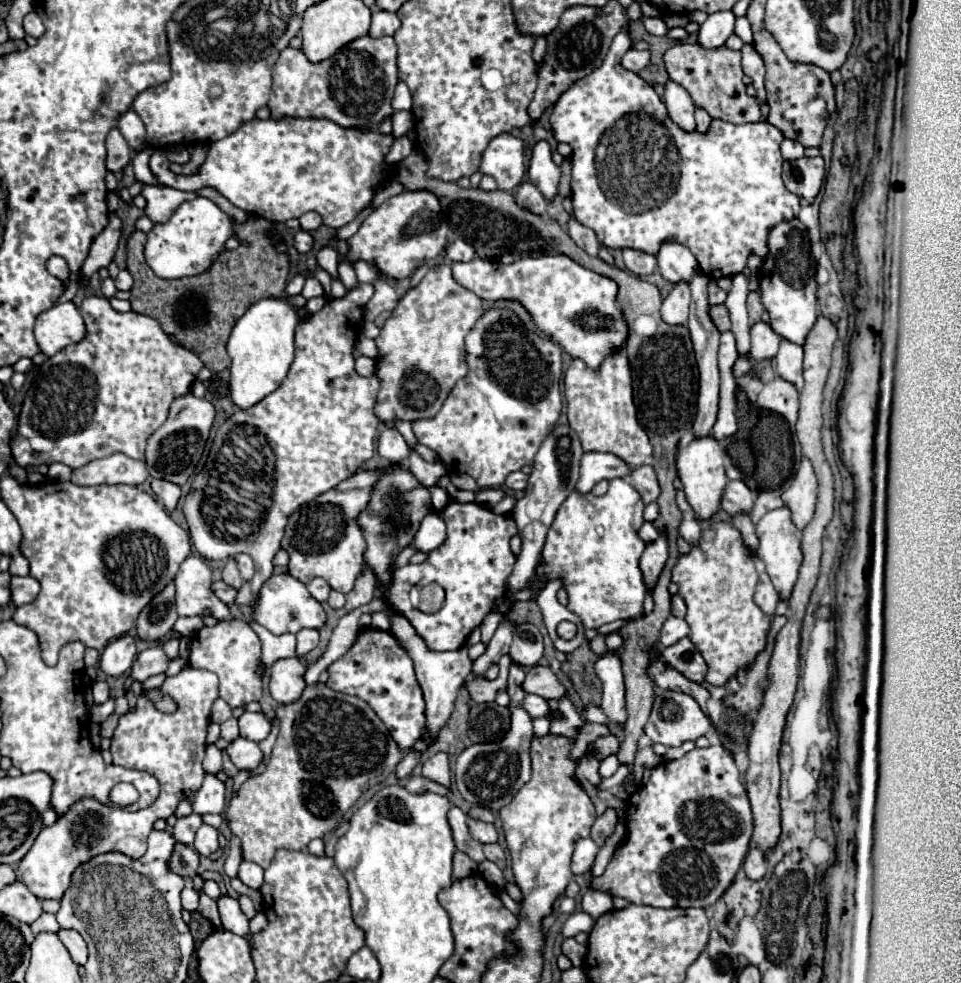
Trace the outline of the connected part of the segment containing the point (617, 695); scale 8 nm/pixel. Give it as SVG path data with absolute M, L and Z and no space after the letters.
M617 632L607 634L605 638L607 652L595 660L595 674L603 684L603 704L601 708L615 726L623 726L627 720L625 712L625 682L623 682L623 662L621 648L625 638Z

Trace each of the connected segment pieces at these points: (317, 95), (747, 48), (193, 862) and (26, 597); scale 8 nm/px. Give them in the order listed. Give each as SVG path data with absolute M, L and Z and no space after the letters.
M361 36L349 44L345 44L339 52L335 52L331 58L321 60L321 62L311 62L307 60L305 52L301 48L291 48L287 46L279 60L275 62L273 68L273 92L269 98L269 110L273 120L283 120L283 118L327 118L343 128L355 128L363 132L375 132L379 130L379 124L387 118L393 116L395 110L391 106L393 94L395 94L395 84L397 84L397 46L391 36L383 38L371 38L371 36Z
M745 44L741 48L741 54L743 54L743 72L747 76L751 76L753 80L753 86L757 90L757 102L759 106L763 106L767 102L767 96L765 96L765 86L763 86L763 78L765 78L765 64L763 64L763 58L759 56L759 52L751 46L751 44Z
M175 844L171 860L169 860L169 868L183 876L183 878L193 878L193 888L201 890L203 888L203 878L197 874L199 868L199 852L195 852L195 848L187 846L187 844Z
M13 576L11 578L11 602L15 606L29 604L39 594L39 582L31 576Z

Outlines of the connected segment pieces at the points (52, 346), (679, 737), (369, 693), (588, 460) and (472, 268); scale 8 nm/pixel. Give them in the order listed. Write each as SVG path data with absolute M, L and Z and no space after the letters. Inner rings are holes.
M61 302L37 316L35 340L45 356L53 356L87 334L83 318L73 302Z
M671 690L657 692L651 716L649 716L647 724L645 724L645 734L653 742L661 742L667 748L681 746L683 742L689 742L689 740L695 742L699 736L705 736L709 730L711 730L709 718L703 714L699 704L691 696L687 696L683 692L671 692Z
M361 630L353 648L335 660L327 672L327 686L335 692L353 694L365 700L383 720L401 748L411 750L415 740L419 740L425 732L425 700L415 676L415 668L407 656L407 650L391 632Z
M585 452L583 460L581 460L581 478L579 478L579 482L577 482L575 488L579 492L587 494L587 492L591 492L591 488L599 480L603 480L603 478L611 480L611 478L617 478L617 476L623 478L629 472L631 472L631 468L623 460L619 460L617 456L613 456L613 454Z
M479 256L471 262L455 262L453 278L473 290L483 300L517 300L531 314L535 326L547 334L551 342L563 348L571 358L583 360L591 370L599 370L599 364L611 356L611 352L623 350L627 342L627 322L623 310L617 304L619 286L607 276L599 276L571 260L569 256L541 256L521 258L515 264L503 264L493 260L481 260ZM587 310L595 310L599 316L611 318L611 330L583 330L575 324L575 318Z

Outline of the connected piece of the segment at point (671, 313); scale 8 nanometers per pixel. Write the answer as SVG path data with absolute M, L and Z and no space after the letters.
M681 280L679 284L673 286L669 296L663 300L661 306L661 316L667 324L685 324L687 314L689 314L689 304L691 304L691 292L689 284Z

